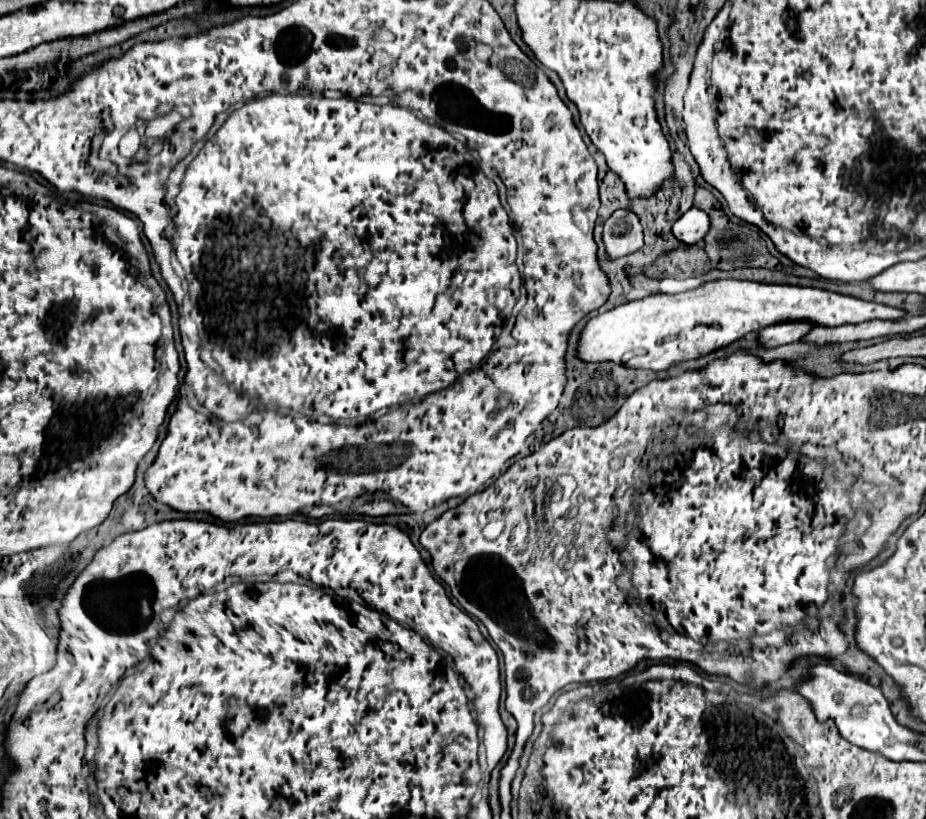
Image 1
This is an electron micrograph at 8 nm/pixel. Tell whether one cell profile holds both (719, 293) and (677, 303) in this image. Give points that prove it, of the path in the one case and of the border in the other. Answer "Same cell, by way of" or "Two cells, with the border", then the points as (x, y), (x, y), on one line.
Same cell, by way of (698, 304)

